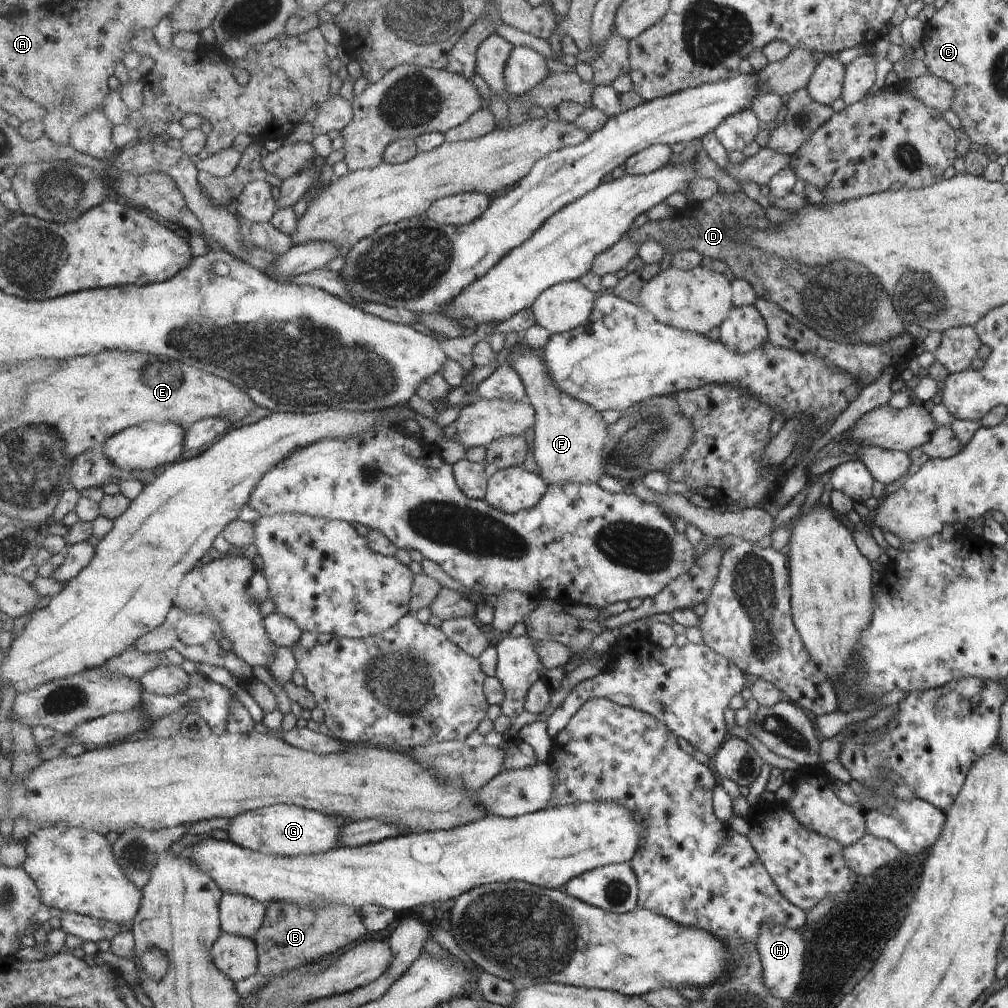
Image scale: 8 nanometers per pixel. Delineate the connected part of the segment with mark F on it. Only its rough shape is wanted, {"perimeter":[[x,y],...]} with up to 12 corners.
{"perimeter":[[521,337],[512,367],[536,409],[530,456],[548,485],[598,485],[609,437]]}

